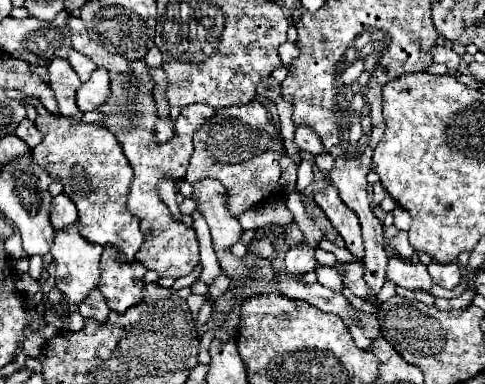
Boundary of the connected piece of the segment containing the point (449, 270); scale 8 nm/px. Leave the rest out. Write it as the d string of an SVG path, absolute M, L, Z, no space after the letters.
M432 260L428 264L428 272L434 280L434 284L442 286L442 288L448 288L452 290L456 284L460 284L462 280L462 274L460 274L460 266L456 262L450 262L450 264L440 264L436 260Z

